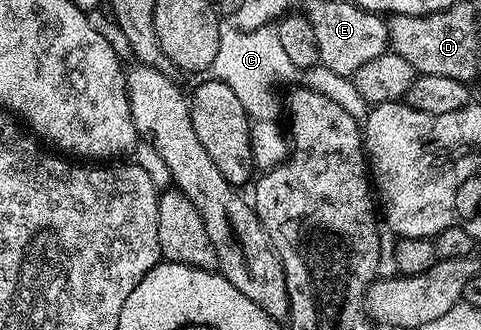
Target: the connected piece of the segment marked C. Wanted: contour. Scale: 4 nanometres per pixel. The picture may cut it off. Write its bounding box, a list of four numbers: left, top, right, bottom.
[210,26,298,120]

